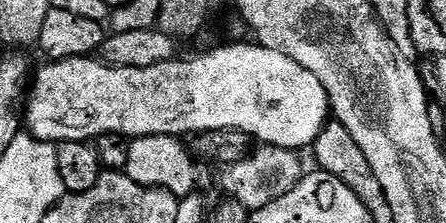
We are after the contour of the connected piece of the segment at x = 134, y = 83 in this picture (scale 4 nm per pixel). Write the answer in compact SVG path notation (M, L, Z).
M226 42L222 48L213 48L210 52L201 52L198 56L189 56L186 60L174 58L167 62L159 62L155 66L143 66L142 68L132 68L123 66L116 68L113 64L105 63L101 58L90 58L88 56L76 56L70 60L54 60L46 63L46 68L36 69L35 79L31 84L31 91L27 96L27 107L23 112L23 124L28 135L36 140L47 140L50 142L60 142L63 140L83 140L86 142L96 141L98 136L103 134L119 134L126 138L136 138L139 136L176 136L180 137L181 132L188 134L198 134L213 130L241 131L248 138L260 142L262 145L271 148L291 148L294 150L308 149L317 140L317 136L323 131L327 121L331 116L327 90L323 90L323 82L311 74L311 70L303 70L295 58L287 58L287 54L279 54L279 50L264 48L262 44L256 42Z

